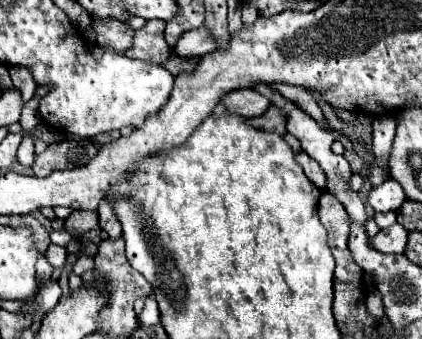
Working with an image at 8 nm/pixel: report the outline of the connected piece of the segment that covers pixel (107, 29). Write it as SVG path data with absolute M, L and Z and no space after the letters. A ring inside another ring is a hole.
M96 19L96 21L92 21L92 27L98 35L98 45L104 45L106 49L110 49L114 53L124 53L126 49L130 49L134 29L130 29L126 23L122 23L122 21L98 23L98 19Z

